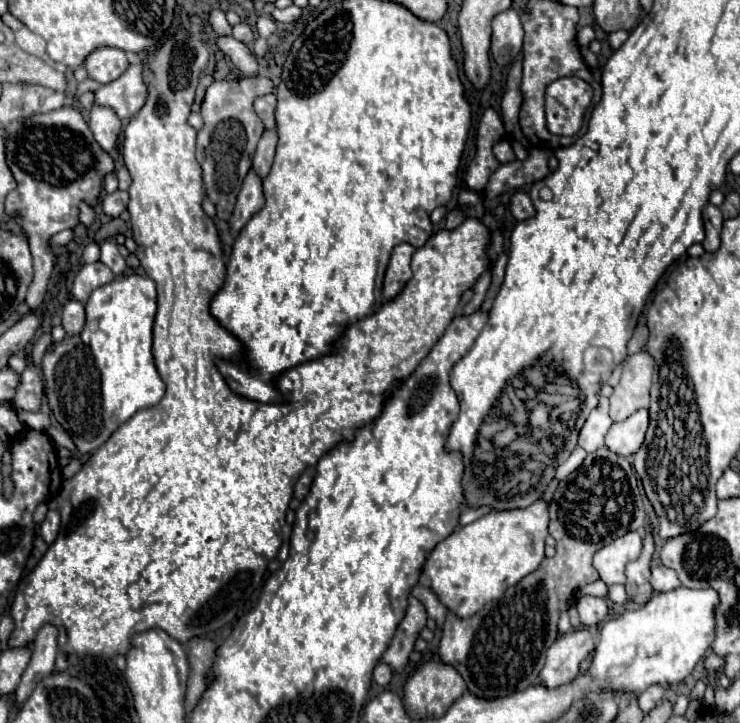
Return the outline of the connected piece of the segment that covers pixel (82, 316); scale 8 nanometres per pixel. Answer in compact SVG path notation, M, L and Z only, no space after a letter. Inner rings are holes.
M68 301L62 309L62 327L66 329L68 335L78 335L84 327L86 321L86 313L84 313L84 305L80 301Z

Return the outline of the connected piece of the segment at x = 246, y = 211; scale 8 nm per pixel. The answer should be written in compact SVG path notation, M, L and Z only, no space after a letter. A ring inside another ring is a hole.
M250 171L242 183L230 225L234 231L240 231L252 215L256 215L264 207L264 193L262 193L262 179Z

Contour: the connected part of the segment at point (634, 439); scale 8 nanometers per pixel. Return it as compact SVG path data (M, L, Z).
M638 409L628 419L614 423L606 433L606 447L622 457L630 457L640 449L648 427L648 409Z

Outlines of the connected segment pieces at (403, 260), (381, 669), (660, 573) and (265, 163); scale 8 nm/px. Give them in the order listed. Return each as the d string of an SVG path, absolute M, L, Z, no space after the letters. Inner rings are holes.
M402 243L398 247L394 247L388 269L386 269L386 277L384 277L384 301L392 301L396 295L400 295L400 291L404 289L404 285L412 279L412 269L410 269L410 259L412 253L416 249L408 243Z
M380 661L380 663L376 665L376 669L374 669L374 681L384 687L384 685L388 685L390 677L392 677L392 669L390 669L386 663Z
M652 565L650 569L650 585L654 591L662 593L662 591L672 591L676 587L680 587L680 579L676 577L674 569L668 569L664 565Z
M266 129L260 143L258 143L258 149L256 149L256 155L254 155L254 171L264 179L268 173L270 173L270 167L272 167L272 161L274 161L274 149L276 149L276 143L278 143L278 133L276 129Z

